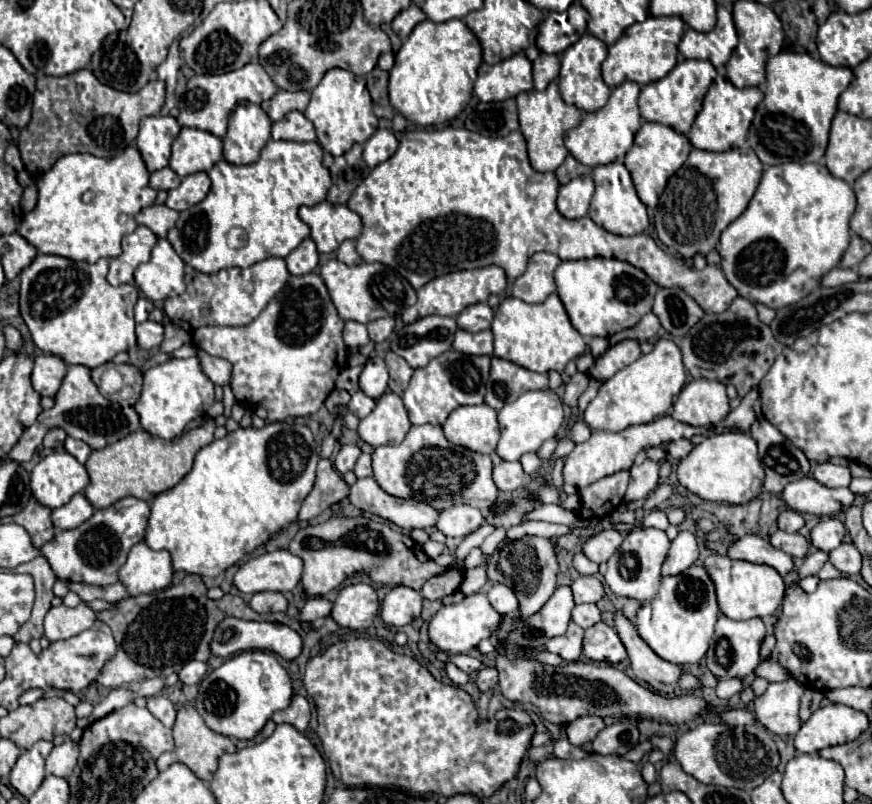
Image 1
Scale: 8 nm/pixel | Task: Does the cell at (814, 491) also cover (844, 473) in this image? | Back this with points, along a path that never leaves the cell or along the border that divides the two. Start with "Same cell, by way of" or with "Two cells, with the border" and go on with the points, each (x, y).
Two cells, with the border (810, 476), (814, 477), (818, 482), (820, 482), (820, 484), (823, 484), (828, 488), (849, 487)

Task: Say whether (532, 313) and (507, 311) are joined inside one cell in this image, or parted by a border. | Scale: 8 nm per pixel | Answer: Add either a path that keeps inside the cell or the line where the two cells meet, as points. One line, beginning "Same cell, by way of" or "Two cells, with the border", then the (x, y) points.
Same cell, by way of (520, 310)

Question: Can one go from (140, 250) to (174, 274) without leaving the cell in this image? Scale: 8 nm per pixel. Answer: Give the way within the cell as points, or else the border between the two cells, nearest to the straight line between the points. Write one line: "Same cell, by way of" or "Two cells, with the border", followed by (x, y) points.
Two cells, with the border (134, 284), (136, 268), (150, 260), (152, 250), (159, 239)

